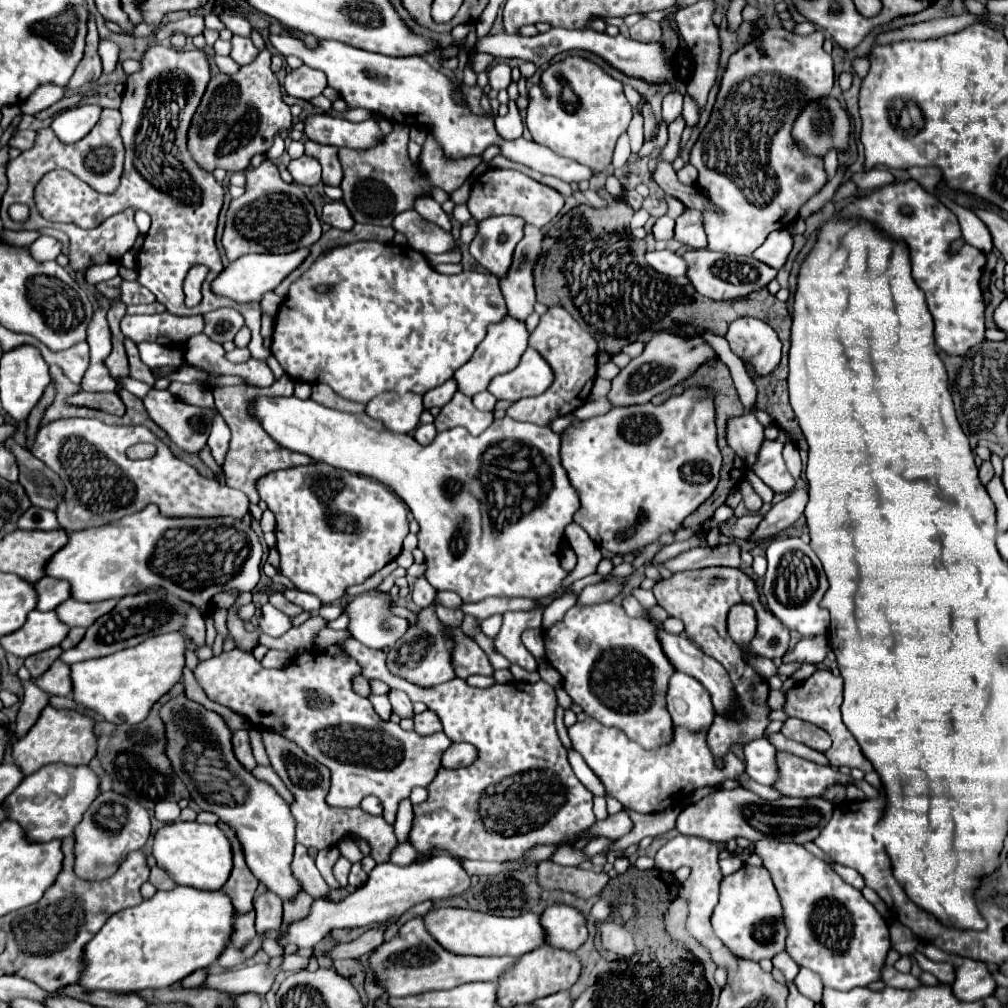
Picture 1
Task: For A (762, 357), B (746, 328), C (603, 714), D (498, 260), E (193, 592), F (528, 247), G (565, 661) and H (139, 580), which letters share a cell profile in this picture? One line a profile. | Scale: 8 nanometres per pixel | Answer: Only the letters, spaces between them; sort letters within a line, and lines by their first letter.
A B
C G
D
E H
F

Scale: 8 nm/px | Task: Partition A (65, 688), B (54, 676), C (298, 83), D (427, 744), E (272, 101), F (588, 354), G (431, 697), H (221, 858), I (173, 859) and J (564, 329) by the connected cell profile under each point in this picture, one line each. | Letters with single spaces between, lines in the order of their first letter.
A B
C
D
E
F J
G
H I

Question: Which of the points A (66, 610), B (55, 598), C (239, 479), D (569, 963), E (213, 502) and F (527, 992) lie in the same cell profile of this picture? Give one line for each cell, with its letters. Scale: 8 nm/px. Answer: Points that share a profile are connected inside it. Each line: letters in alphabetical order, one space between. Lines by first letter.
A
B
C
D F
E

